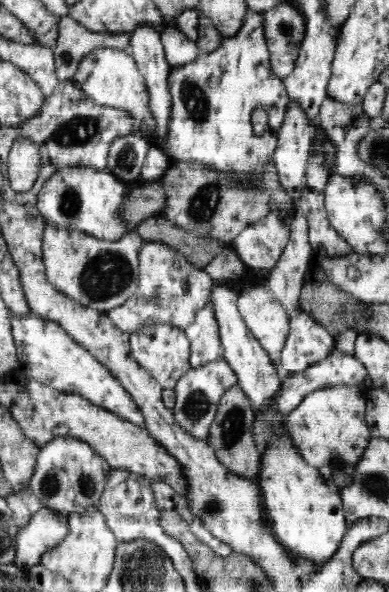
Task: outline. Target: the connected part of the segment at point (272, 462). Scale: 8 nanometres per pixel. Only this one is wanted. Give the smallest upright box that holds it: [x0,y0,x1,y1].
[256,433,348,572]

